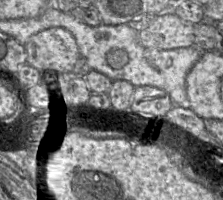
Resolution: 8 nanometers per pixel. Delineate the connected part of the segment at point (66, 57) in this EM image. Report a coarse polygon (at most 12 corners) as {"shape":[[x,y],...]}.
{"shape":[[62,27],[32,35],[26,63],[40,74],[70,76],[81,56]]}

